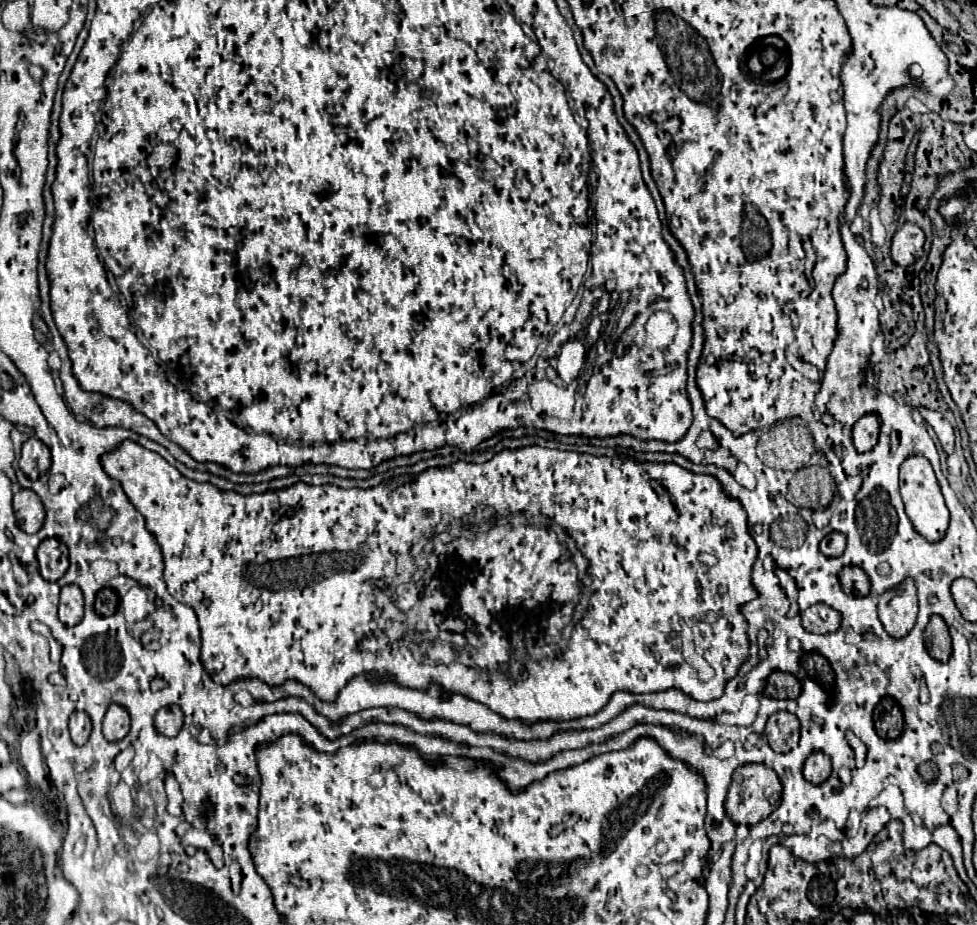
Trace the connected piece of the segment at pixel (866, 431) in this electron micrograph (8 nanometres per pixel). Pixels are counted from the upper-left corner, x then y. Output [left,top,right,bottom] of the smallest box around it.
[853,414,881,452]

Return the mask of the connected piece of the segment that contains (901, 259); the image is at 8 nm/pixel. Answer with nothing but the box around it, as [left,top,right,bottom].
[891,222,925,266]

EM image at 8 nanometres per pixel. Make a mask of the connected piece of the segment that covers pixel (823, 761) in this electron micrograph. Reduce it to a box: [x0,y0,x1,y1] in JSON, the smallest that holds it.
[803,752,831,784]

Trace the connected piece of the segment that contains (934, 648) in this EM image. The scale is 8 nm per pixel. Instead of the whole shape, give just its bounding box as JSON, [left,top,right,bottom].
[925,616,951,662]

